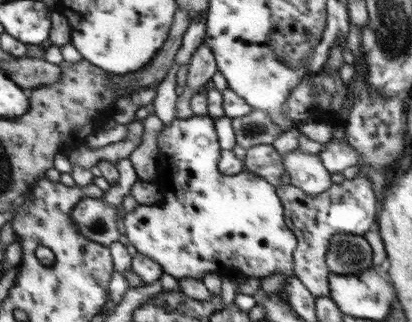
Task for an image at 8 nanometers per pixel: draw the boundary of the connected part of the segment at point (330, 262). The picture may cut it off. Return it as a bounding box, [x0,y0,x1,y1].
[325,234,372,275]

